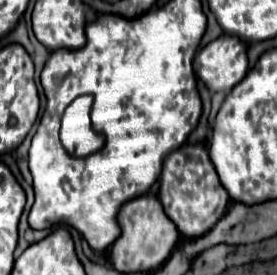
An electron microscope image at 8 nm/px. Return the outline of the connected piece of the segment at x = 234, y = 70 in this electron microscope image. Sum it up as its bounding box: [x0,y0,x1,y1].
[194,35,248,93]

